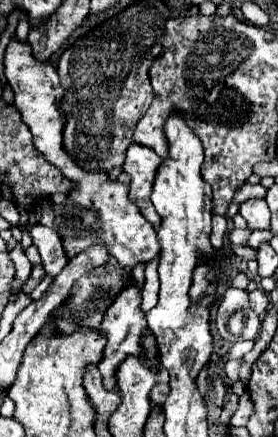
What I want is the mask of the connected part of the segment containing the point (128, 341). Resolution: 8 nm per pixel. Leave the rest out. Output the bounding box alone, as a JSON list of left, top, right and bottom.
[99,279,147,389]

